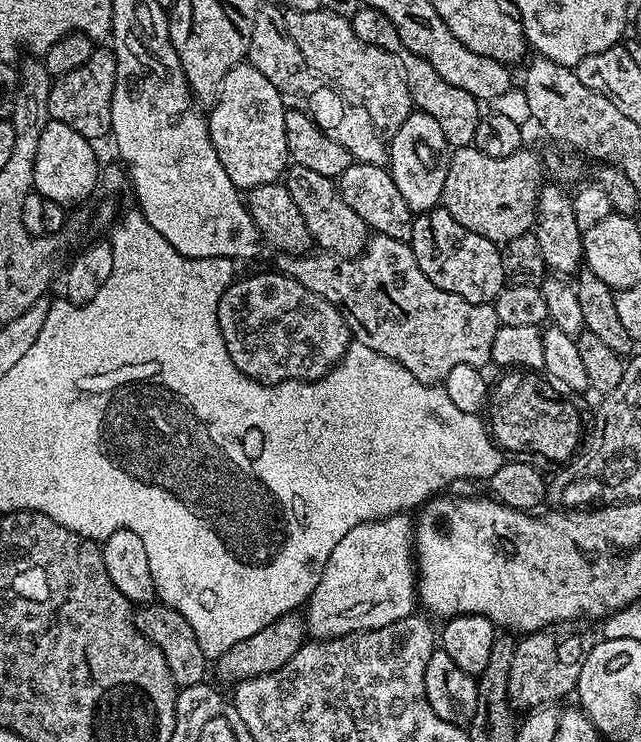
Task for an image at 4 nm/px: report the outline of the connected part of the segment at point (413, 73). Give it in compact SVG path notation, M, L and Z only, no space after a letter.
M361 6L350 19L354 34L358 34L362 42L370 42L370 46L378 46L394 54L394 58L402 62L402 70L406 74L406 86L410 90L413 105L419 111L430 114L434 122L438 122L442 134L446 134L446 142L453 149L469 147L482 115L481 101L458 86L450 86L450 82L446 82L446 78L442 78L442 74L438 74L438 70L434 70L434 66L426 62L426 58L418 58L418 54L406 50L402 38L398 38L398 30L394 30L394 22L390 22L390 18L386 18L386 14L382 14L377 8Z

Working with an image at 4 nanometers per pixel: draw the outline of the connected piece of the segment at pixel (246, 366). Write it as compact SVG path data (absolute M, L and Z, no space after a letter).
M275 270L237 279L222 294L216 313L234 366L259 384L321 380L340 363L350 343L342 314L326 298Z

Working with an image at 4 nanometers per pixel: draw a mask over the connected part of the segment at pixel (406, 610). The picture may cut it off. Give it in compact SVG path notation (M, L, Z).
M396 512L381 520L354 526L354 530L334 546L334 554L330 554L322 578L303 609L307 635L316 640L333 640L346 634L378 630L413 615L418 608L417 579L411 515Z

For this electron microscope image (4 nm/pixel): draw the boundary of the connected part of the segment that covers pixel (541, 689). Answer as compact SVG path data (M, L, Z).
M553 626L542 628L539 632L530 632L519 641L514 650L514 662L510 664L510 682L508 683L508 700L513 709L531 710L544 705L558 702L562 696L575 693L576 683L582 674L584 659L588 657L588 650L594 643L594 636L588 632L571 632L568 626Z

